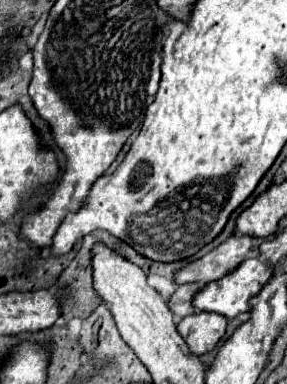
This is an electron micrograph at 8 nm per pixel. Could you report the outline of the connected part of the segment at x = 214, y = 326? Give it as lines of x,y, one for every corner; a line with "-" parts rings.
194,313
184,317
176,327
192,355
208,353
226,333
226,317
218,313

